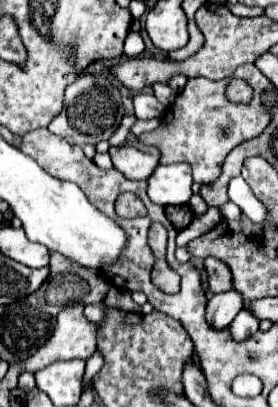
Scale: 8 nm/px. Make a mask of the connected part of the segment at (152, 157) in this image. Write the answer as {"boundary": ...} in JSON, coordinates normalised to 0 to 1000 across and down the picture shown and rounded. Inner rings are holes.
{"boundary":[[[439,354],[424,364],[396,364],[396,383],[410,413],[432,418],[460,442],[525,442],[554,413],[568,408],[576,373],[554,359],[496,359],[496,354]]]}

